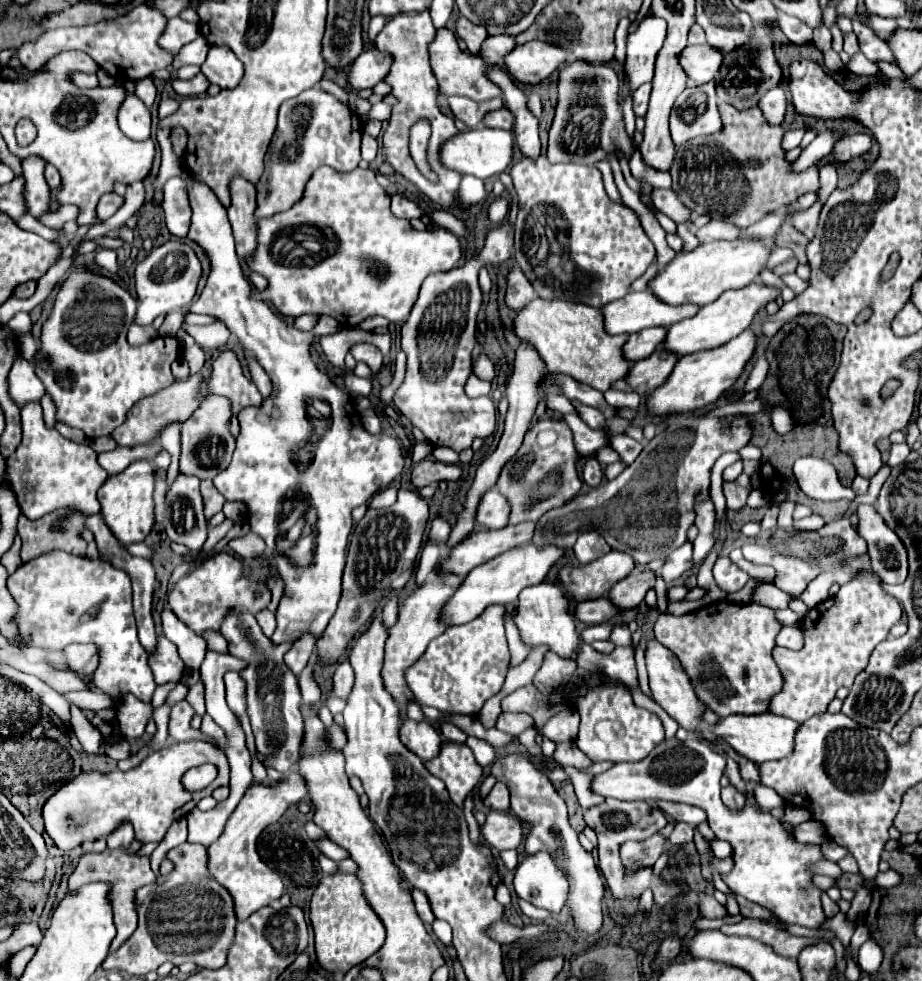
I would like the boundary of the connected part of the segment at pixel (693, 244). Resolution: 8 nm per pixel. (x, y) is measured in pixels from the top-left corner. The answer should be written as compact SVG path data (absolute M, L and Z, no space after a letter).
M678 225L678 237L684 241L680 253L686 253L686 251L692 251L692 249L698 247L698 239L696 239L696 235L694 235L692 231L688 231L686 225Z

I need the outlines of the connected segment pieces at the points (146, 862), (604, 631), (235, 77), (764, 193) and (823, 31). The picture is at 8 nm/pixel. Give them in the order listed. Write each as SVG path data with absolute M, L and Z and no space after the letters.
M132 841L130 847L104 849L102 853L86 853L86 855L80 857L74 873L68 879L68 891L70 893L76 893L82 885L92 883L92 881L104 881L104 883L108 883L112 887L108 897L110 897L110 905L112 905L112 913L114 913L114 923L116 923L116 929L118 929L118 935L112 941L112 951L116 951L136 929L136 923L138 923L136 909L134 909L134 893L136 893L136 889L156 881L156 875L150 869L150 859L144 857L144 855L138 855L140 849L142 849L142 843Z
M608 622L599 625L588 625L582 633L580 633L580 641L584 643L592 643L592 641L609 639L610 631L614 623Z
M212 47L208 59L202 65L202 73L210 83L220 85L222 89L234 89L244 75L242 63L228 51L228 47Z
M722 103L720 117L724 129L716 135L696 137L678 147L678 155L670 169L672 189L678 199L694 213L708 215L710 219L726 219L740 229L750 227L768 213L792 205L800 195L820 189L818 171L824 165L848 163L872 147L872 137L866 133L850 133L836 141L830 155L820 159L820 163L804 169L792 171L790 161L784 157L782 137L784 129L780 125L770 125L758 107L738 111L736 107Z
M822 25L820 31L814 31L814 45L820 51L828 51L830 49L830 43L832 43L832 35L830 35L830 31L828 31L826 25Z

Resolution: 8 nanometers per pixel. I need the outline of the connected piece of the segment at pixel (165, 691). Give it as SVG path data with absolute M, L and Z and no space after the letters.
M170 682L161 686L157 686L152 697L152 706L154 708L162 706L165 703L169 693L174 690L178 684L178 682Z

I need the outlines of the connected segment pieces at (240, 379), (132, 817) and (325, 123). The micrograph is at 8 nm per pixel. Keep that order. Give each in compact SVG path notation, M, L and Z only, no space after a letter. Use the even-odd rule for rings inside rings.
M220 351L218 359L212 363L210 391L224 395L232 401L232 419L236 419L240 409L256 405L262 399L256 385L242 375L242 367L234 351Z
M184 741L174 743L170 747L164 747L160 751L150 753L138 767L130 771L114 771L110 775L102 775L98 771L80 773L74 781L66 783L62 789L58 789L44 805L44 825L46 833L54 839L54 843L70 851L84 841L94 841L98 837L110 835L116 827L120 827L124 821L130 821L136 831L136 839L142 843L162 841L168 827L184 815L184 805L196 803L210 795L216 787L228 785L230 781L230 767L224 749L220 749L214 743L206 741ZM212 763L218 767L218 777L202 791L186 791L182 785L182 775L198 765Z
M312 87L300 93L298 99L284 101L278 113L278 129L264 161L264 175L256 187L260 203L256 213L260 217L272 217L290 209L302 199L308 179L322 165L334 167L336 171L356 169L360 163L362 129L360 117L348 105L322 89Z

